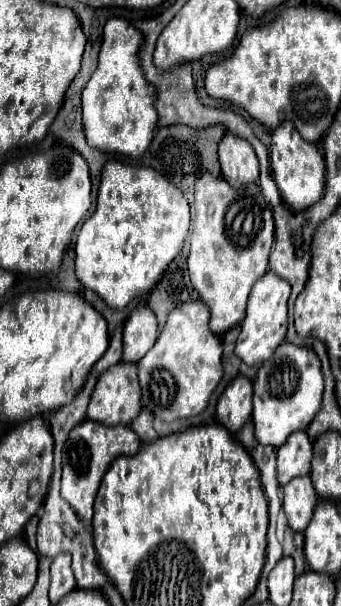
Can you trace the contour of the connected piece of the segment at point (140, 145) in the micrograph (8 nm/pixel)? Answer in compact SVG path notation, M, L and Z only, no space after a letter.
M110 19L104 27L104 41L98 57L98 67L82 93L82 127L88 145L106 153L120 153L126 157L140 157L156 129L156 91L146 83L144 71L140 67L138 49L144 43L142 33L138 33L124 19Z

